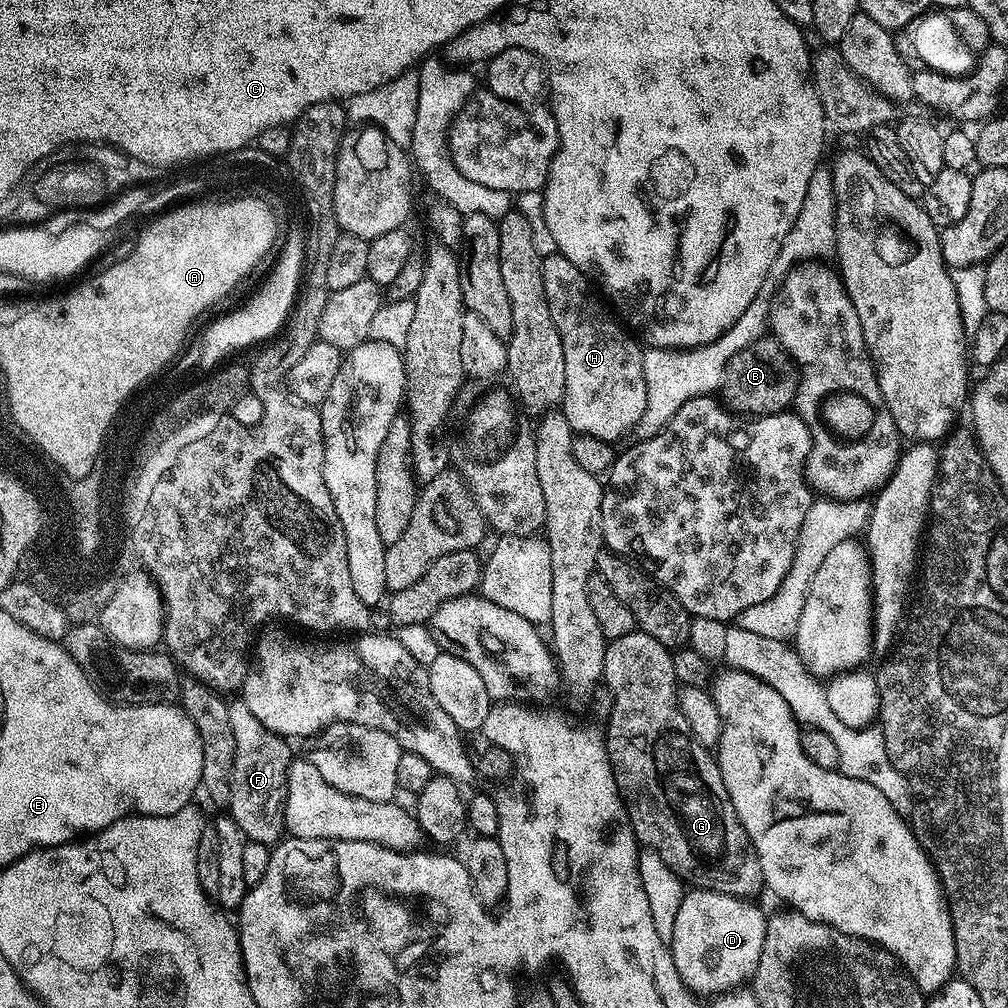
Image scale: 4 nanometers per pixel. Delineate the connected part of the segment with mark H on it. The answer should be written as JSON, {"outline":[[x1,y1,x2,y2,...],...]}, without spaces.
{"outline":[[555,250,549,252,549,256,547,253,542,259,542,282,546,286,546,298,550,302,554,326,558,326,558,334,562,338,562,354,566,358,566,390,562,401,564,417,566,422,570,422,573,433,616,442,619,436,635,429,646,410,646,374,642,370,645,349,640,348,641,341,609,311,593,281,582,270,578,270,570,258]]}

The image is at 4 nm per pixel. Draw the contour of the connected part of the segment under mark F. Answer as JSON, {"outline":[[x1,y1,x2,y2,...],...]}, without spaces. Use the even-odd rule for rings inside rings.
{"outline":[[243,702,229,703,230,726,234,729,234,770,232,771,232,821,254,842,272,846,285,835,284,794,288,787,289,741,272,732]]}

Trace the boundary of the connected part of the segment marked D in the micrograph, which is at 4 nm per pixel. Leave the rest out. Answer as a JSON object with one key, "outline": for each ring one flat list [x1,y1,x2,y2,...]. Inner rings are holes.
{"outline":[[685,891,678,918,674,918,670,951,689,992,701,997,725,994,747,985,755,976,768,922,766,912,752,904,755,903,751,899,738,896]]}

